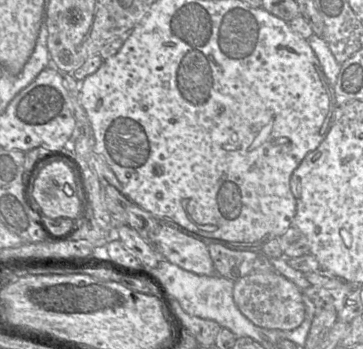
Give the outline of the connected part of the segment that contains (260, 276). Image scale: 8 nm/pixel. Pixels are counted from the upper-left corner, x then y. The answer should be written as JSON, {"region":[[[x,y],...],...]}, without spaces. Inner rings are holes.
{"region":[[[276,271],[254,272],[234,282],[233,299],[251,322],[261,328],[293,330],[305,318],[302,290]]]}

